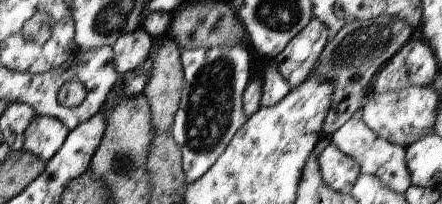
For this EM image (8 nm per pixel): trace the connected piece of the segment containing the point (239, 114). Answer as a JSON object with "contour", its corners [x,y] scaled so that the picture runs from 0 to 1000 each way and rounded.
{"contour":[[[543,221],[475,245],[410,245],[421,309],[421,446],[410,446],[412,544],[385,652],[407,721],[416,902],[443,897],[480,828],[536,642],[563,598],[554,544],[554,446],[566,397],[566,270]]]}

